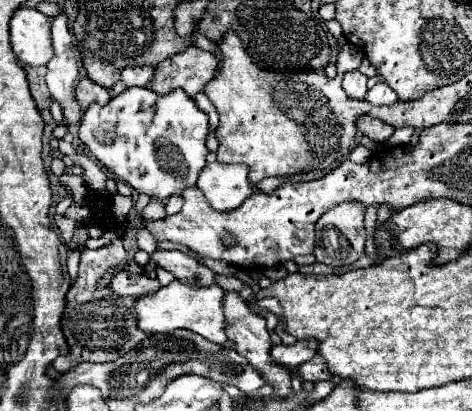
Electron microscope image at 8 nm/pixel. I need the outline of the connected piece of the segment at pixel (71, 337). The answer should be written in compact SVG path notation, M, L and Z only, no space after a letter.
M117 237L107 247L85 249L81 253L79 277L77 277L77 283L67 293L67 307L61 319L61 329L69 343L69 353L63 357L57 357L57 361L53 363L53 369L57 369L59 373L65 373L85 361L93 361L93 363L115 361L123 357L129 349L139 345L149 335L135 327L135 311L133 311L135 297L119 297L109 287L105 289L95 287L105 271L109 271L111 267L121 267L121 265L125 265L127 271L133 271L135 275L143 273L133 259L127 259L121 237Z

